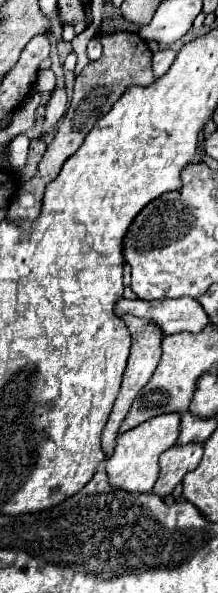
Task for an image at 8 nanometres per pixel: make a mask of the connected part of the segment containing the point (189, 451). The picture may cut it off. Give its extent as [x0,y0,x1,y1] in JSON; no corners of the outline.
[154,443,202,497]

